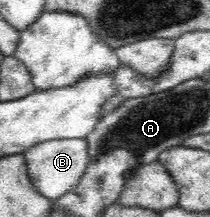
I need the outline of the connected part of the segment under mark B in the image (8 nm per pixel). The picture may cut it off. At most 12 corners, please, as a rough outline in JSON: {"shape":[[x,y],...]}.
{"shape":[[86,138],[43,141],[23,154],[38,193],[53,201],[90,163]]}

